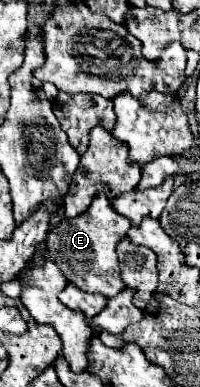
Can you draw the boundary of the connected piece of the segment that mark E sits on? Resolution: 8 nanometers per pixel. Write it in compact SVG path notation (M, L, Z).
M98 193L88 211L78 215L76 219L64 219L58 227L52 227L46 237L48 257L60 267L68 283L78 287L80 291L100 293L104 297L118 295L126 285L120 279L116 243L130 229L130 219L118 215L104 193Z

